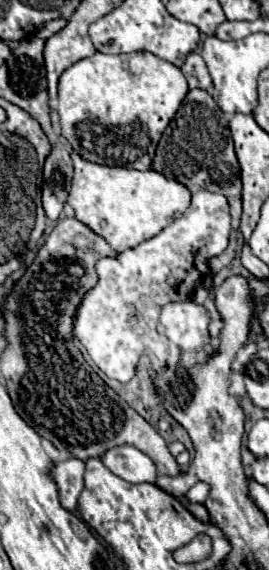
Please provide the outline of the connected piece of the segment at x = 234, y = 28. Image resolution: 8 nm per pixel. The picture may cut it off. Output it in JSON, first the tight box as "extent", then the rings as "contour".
{"extent":[215,21,251,41],"contour":[[[224,21],[216,31],[215,36],[222,41],[232,41],[232,39],[242,39],[251,33],[250,23],[246,21]]]}

